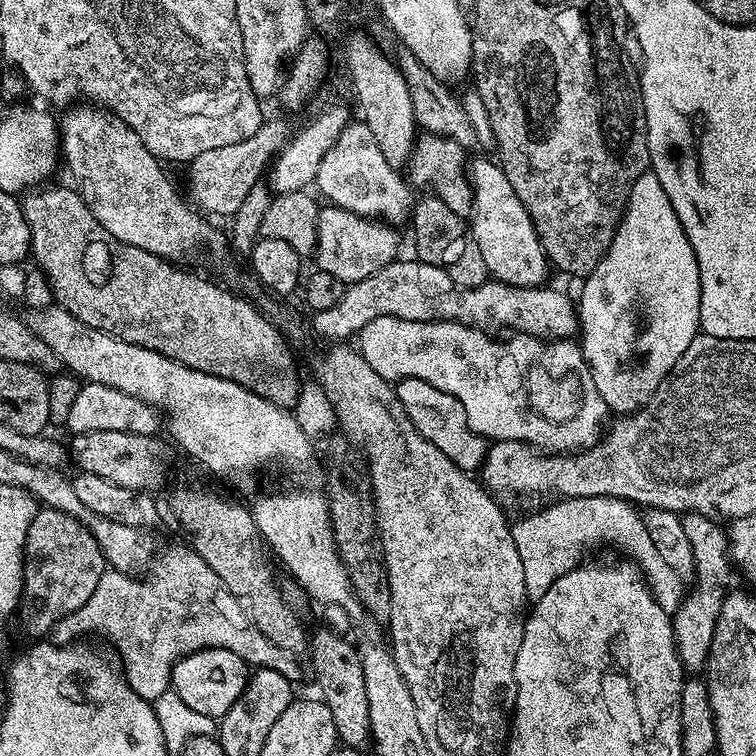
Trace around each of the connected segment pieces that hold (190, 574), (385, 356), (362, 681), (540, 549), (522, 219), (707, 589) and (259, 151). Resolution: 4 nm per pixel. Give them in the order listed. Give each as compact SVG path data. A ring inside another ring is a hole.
M176 544L162 552L155 565L156 573L149 580L105 570L102 578L98 578L94 594L74 614L66 614L66 618L57 622L51 639L57 645L68 646L75 636L92 636L95 632L105 636L116 647L123 674L134 694L149 702L170 688L172 671L181 658L204 648L230 650L249 666L282 666L289 660L289 653L274 646L254 626L244 605L226 590L226 582L206 566L191 546Z
M379 316L374 318L374 322L370 322L358 333L358 341L360 340L358 351L362 358L366 358L366 362L370 362L370 370L374 370L374 374L378 374L383 380L399 382L410 378L418 378L422 382L430 382L430 386L434 386L454 398L458 398L458 402L462 402L462 410L466 410L466 418L470 422L472 429L489 442L520 440L524 444L532 445L533 448L544 454L571 454L590 448L597 440L601 439L602 427L600 428L600 423L603 422L604 415L609 415L610 409L602 398L602 394L598 394L598 386L594 386L592 371L588 369L588 363L584 361L584 350L579 343L568 338L528 336L525 332L509 335L509 340L495 340L492 336L495 335L474 328L470 324L461 324L455 320L442 320L439 318L434 320L403 320L397 316Z
M320 628L310 636L310 657L316 671L319 699L334 714L334 726L339 743L345 748L363 749L372 738L370 730L370 701L366 698L366 678L362 670L360 653L351 639L343 640L336 632Z
M569 496L552 502L541 512L532 512L525 520L511 525L514 546L518 546L518 558L522 558L522 575L526 578L526 594L529 601L535 602L558 582L564 572L577 567L585 559L584 551L591 544L617 544L620 548L632 548L645 535L641 513L629 501L618 496Z
M495 159L471 161L467 169L473 192L473 206L470 215L470 227L474 242L482 253L482 262L486 262L489 277L501 280L503 284L512 284L516 288L534 288L545 283L550 273L550 263L540 244L540 235L536 232L526 206L518 198L510 178L506 178L504 169Z
M690 512L683 517L686 538L690 540L690 551L694 556L694 583L685 591L684 600L671 613L672 638L676 644L676 657L680 659L685 673L700 674L708 663L708 651L712 645L712 634L720 613L720 602L726 595L730 553L725 529L712 521L711 515ZM696 584L696 585L695 585ZM693 586L693 588L692 588ZM725 587L725 588L724 588Z
M268 118L250 138L234 142L234 146L222 146L218 150L206 150L206 154L198 154L198 158L194 158L187 165L188 192L193 200L191 203L204 214L213 212L214 215L225 218L235 216L246 194L250 194L250 190L254 190L254 186L261 183L263 176L260 175L269 171L276 153L289 139L287 122Z

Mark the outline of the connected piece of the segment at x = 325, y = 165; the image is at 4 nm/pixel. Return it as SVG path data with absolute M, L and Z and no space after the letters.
M350 122L344 127L338 142L326 150L314 184L320 187L319 195L324 195L327 203L337 204L368 219L377 218L385 223L398 224L398 221L407 219L412 208L411 187L405 177L383 157L370 126L363 122Z

